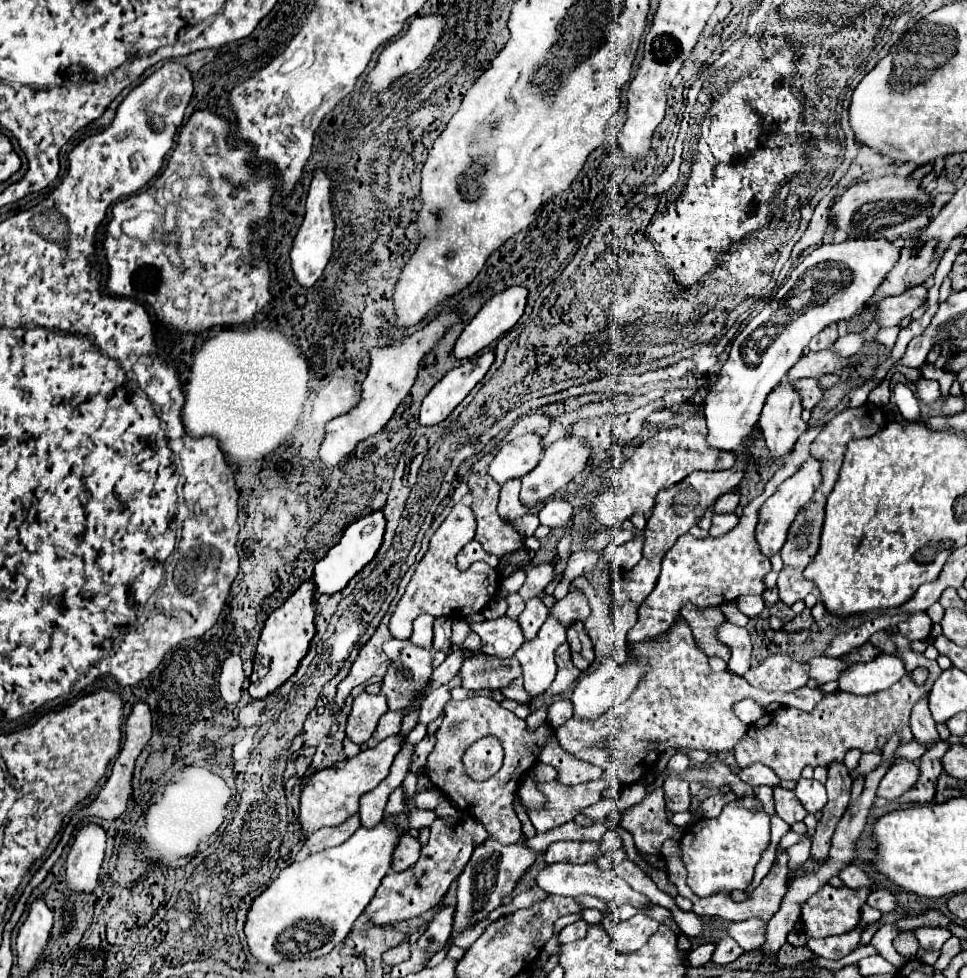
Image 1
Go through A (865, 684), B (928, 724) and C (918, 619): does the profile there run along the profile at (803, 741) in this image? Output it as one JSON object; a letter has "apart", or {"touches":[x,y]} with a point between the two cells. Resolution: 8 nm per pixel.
{"A":{"touches":[881,689]},"B":{"touches":[910,716]},"C":{"touches":[903,635]}}

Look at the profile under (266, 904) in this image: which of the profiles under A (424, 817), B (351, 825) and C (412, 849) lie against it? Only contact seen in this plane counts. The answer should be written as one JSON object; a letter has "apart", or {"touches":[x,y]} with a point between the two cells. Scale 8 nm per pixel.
{"A":{"touches":[407,821]},"B":{"touches":[333,846]},"C":{"touches":[394,847]}}

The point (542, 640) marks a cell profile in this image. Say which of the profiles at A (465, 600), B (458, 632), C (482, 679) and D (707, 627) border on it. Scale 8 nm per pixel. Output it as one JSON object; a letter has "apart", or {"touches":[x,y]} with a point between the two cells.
{"A":"apart","B":"apart","C":{"touches":[519,664]},"D":"apart"}

